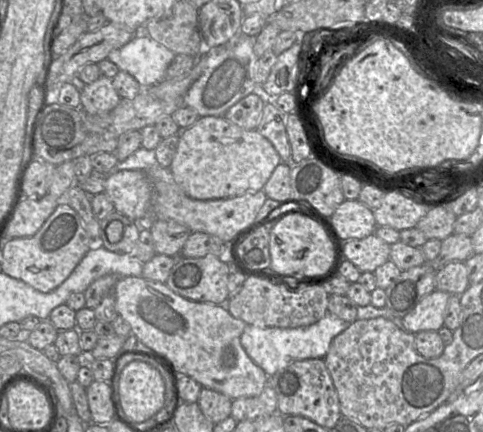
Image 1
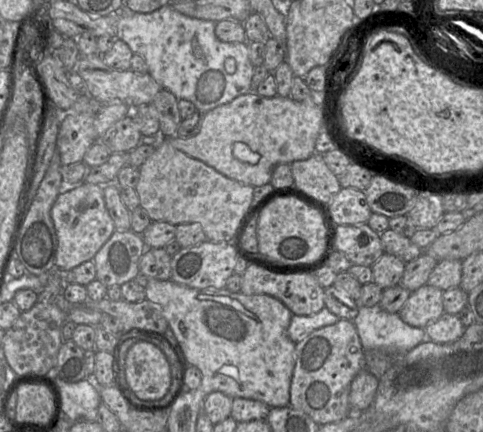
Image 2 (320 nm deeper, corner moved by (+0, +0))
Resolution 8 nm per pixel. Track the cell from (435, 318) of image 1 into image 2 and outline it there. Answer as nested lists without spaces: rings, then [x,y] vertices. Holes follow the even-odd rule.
[[[427,283],[411,292],[398,314],[408,325],[425,328],[443,313],[443,291]]]

